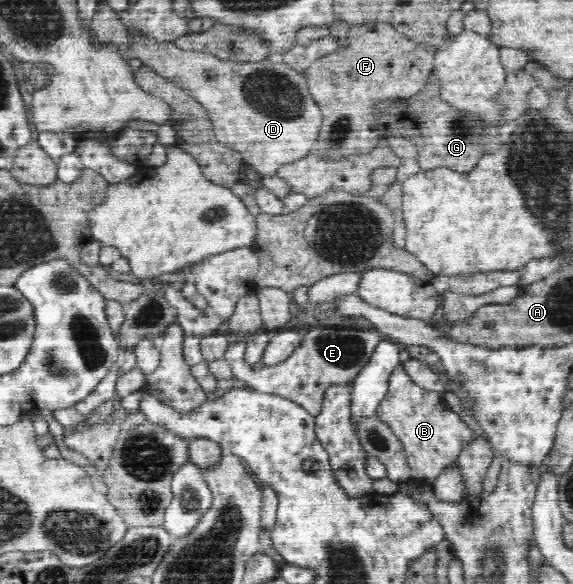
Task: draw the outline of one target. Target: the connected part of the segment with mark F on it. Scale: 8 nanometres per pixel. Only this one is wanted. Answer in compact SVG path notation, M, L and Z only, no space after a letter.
M335 18L329 31L339 46L331 55L317 59L302 75L324 117L314 153L340 160L379 145L376 103L383 99L406 98L421 91L434 73L435 47L407 38L389 23L371 21L349 25Z

